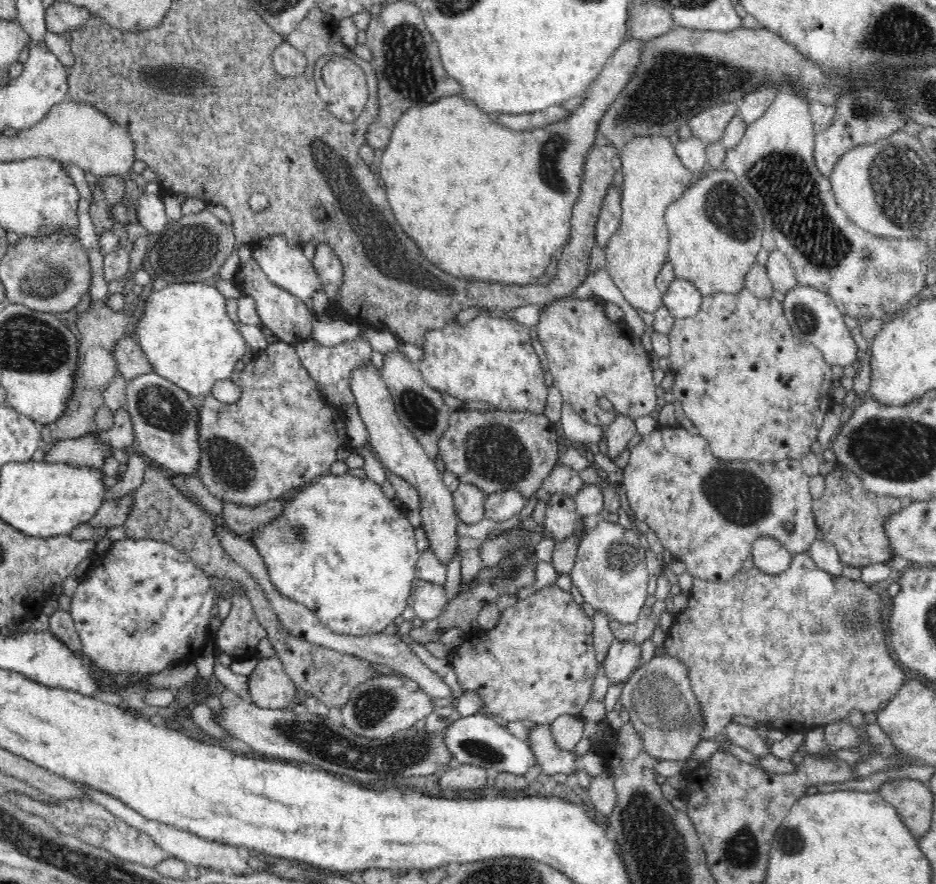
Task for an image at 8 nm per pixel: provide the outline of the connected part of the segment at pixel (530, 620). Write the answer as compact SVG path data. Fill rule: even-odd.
M554 584L553 586L546 586L542 590L536 592L525 600L518 600L514 606L506 608L499 618L498 624L490 630L478 628L466 632L458 644L452 650L449 651L449 662L452 665L452 670L457 676L458 684L462 688L462 692L467 694L472 692L477 695L477 698L481 699L480 712L484 715L490 715L498 719L501 722L516 722L516 720L532 720L536 724L548 724L550 725L553 720L556 720L558 716L562 715L577 715L582 710L583 704L590 700L590 693L594 675L598 670L598 661L596 661L596 653L592 646L592 631L593 631L593 619L588 617L584 613L584 609L579 607L574 602L570 592L563 592L559 587Z

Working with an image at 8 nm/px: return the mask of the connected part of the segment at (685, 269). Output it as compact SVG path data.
M724 168L708 169L707 173L696 176L693 185L678 200L669 204L664 213L669 232L667 260L672 264L673 275L676 279L692 283L704 297L737 293L745 288L745 276L749 268L757 264L756 255L761 249L761 237L765 229L760 207L739 185L736 177Z

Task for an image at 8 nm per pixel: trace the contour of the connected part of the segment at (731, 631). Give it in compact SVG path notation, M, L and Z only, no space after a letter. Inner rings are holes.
M809 552L794 554L789 568L780 574L763 574L753 567L746 572L739 571L724 582L693 577L688 607L677 616L671 628L665 633L663 648L668 651L670 656L687 665L688 679L692 681L692 690L696 693L700 704L703 705L704 720L707 720L707 726L704 727L703 732L705 748L701 745L698 746L698 749L704 751L709 748L709 743L716 738L716 733L720 732L720 729L724 728L725 724L728 724L734 716L753 718L756 723L761 722L770 729L781 729L787 735L806 732L813 727L839 721L847 717L848 713L854 709L861 710L867 717L872 717L909 679L909 673L902 670L894 658L894 654L890 651L888 636L884 636L882 606L883 602L881 602L880 596L873 593L870 586L866 586L862 581L853 582L843 575L828 574L814 563Z

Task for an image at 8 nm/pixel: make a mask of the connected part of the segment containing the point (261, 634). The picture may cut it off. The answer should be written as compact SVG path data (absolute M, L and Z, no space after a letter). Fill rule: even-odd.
M243 587L241 591L232 599L229 615L221 622L213 641L220 652L229 656L241 655L256 647L258 641L267 636L265 628L255 615L251 601L244 596Z

